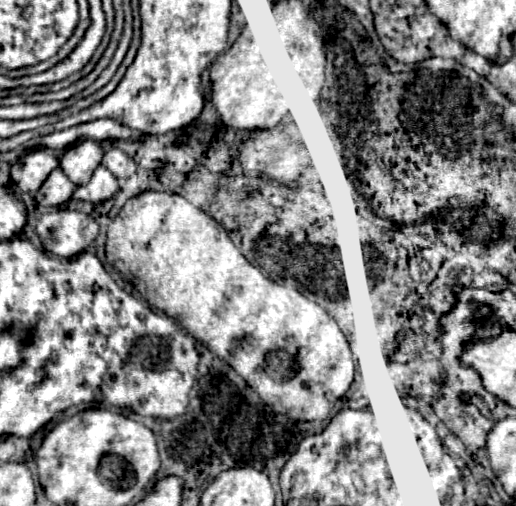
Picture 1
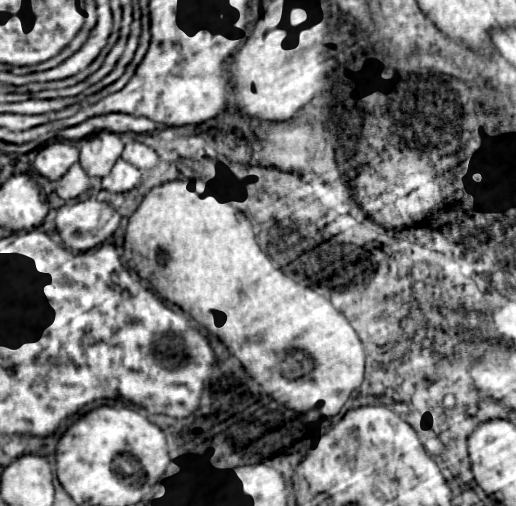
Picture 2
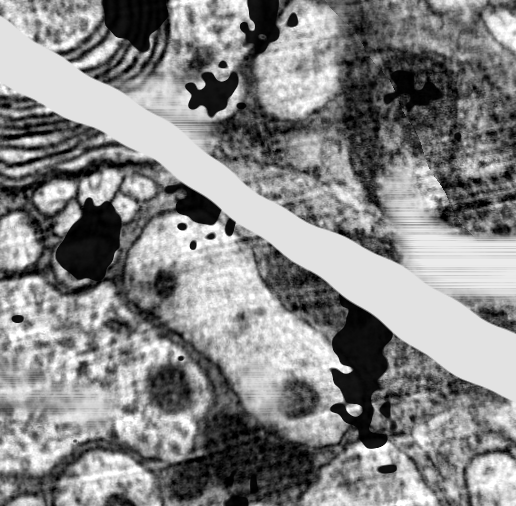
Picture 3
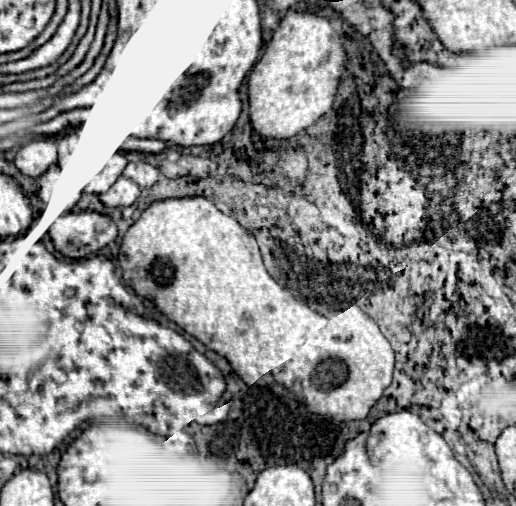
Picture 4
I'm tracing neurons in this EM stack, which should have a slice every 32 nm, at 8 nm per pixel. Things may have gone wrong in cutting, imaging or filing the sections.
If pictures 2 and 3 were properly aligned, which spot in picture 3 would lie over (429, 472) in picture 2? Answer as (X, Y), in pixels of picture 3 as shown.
(428, 504)

